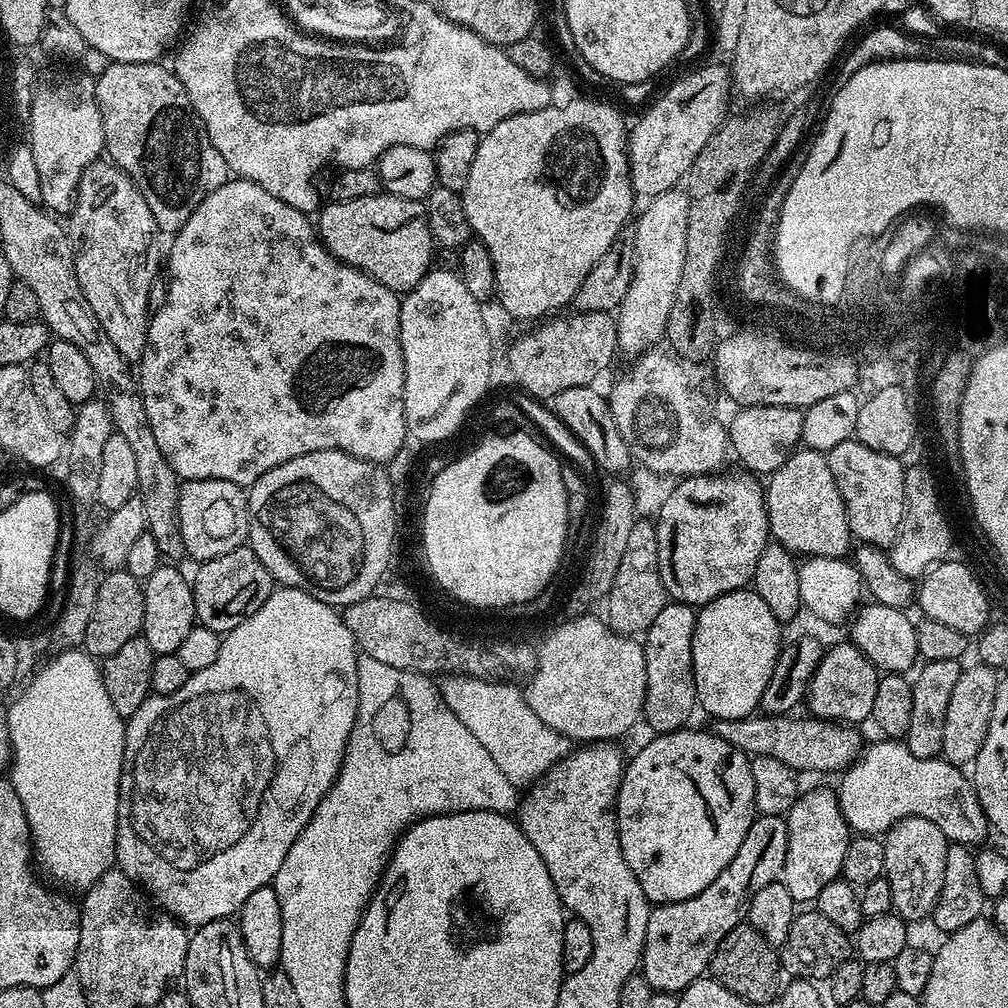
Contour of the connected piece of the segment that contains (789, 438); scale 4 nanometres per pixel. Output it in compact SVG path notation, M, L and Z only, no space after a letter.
M744 406L727 425L728 443L734 456L741 460L743 467L752 474L771 474L786 462L794 449L801 443L803 411L790 406Z

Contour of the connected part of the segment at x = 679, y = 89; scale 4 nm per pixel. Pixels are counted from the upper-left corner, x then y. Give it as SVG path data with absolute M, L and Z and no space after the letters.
M708 64L705 68L700 68L697 72L674 81L653 102L652 108L645 110L644 117L633 128L631 125L630 135L626 140L626 151L628 166L632 174L632 191L637 197L651 198L663 192L671 192L679 185L676 184L679 180L681 183L687 177L688 171L692 169L694 158L698 158L702 146L710 142L712 135L720 129L720 125L729 115L728 92L730 96L732 91L732 77L729 69L725 65L723 68L720 64Z

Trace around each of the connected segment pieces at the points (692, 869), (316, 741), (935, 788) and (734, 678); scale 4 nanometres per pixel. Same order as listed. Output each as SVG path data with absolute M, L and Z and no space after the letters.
M688 731L653 735L649 744L642 745L630 756L616 795L616 825L626 866L634 870L638 886L642 886L653 905L682 902L706 890L706 886L726 870L730 858L738 854L746 830L750 830L758 815L751 759L730 746L730 742L718 738L715 731Z
M277 587L270 594L270 598L266 598L266 602L262 602L262 606L258 606L258 610L254 610L254 614L250 614L250 618L238 622L238 626L234 626L234 630L223 633L220 641L220 649L218 650L218 658L213 664L206 666L206 670L198 670L197 672L191 673L186 686L178 686L178 690L174 690L170 694L166 694L165 696L149 695L148 699L142 702L142 706L138 706L138 710L134 710L134 714L127 717L126 727L124 729L124 765L122 766L122 774L120 775L120 797L118 798L115 867L123 871L133 883L139 885L168 915L175 916L185 926L199 926L201 924L209 924L215 920L227 920L235 917L242 905L246 902L246 898L250 898L250 894L254 894L254 890L269 887L272 881L275 880L278 874L278 866L282 866L282 862L286 862L286 854L290 854L290 846L294 846L298 834L302 834L302 830L310 822L314 810L318 810L322 798L332 789L336 775L340 772L340 763L344 761L344 751L348 745L350 730L354 726L357 714L358 647L353 632L347 628L343 615L333 605L314 598L308 592L303 592L297 588Z
M880 738L877 744L872 744L869 748L867 745L862 754L848 765L840 778L840 788L838 787L840 809L853 833L879 837L907 816L921 816L934 822L934 826L938 826L945 838L953 844L980 846L984 844L982 842L987 838L988 832L990 833L988 819L984 817L984 811L978 802L978 794L971 779L961 769L949 764L943 758L935 760L914 758L914 754L910 754L907 743L899 739Z
M741 590L738 592L727 592L718 598L714 598L709 604L703 605L697 611L696 625L694 626L694 638L692 639L692 661L694 662L694 682L696 683L696 703L701 709L712 715L716 720L733 720L734 718L742 718L743 716L751 716L760 707L760 699L766 690L766 682L770 682L770 674L774 674L774 666L776 659L780 656L782 647L782 639L780 640L781 621L774 618L774 614L770 610L770 606L766 606L766 602L762 602L760 595L755 590Z

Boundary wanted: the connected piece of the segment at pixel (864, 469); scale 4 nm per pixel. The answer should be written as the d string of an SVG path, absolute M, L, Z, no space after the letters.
M855 438L834 446L834 450L830 450L826 455L830 470L834 474L834 482L838 482L838 490L842 494L848 511L848 525L853 537L860 544L870 544L873 548L881 550L891 549L904 517L904 473L906 468L905 465L900 465L901 457L870 450L870 446L866 446Z

